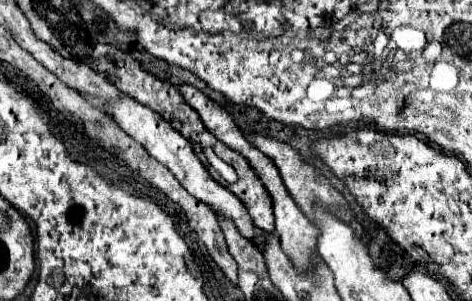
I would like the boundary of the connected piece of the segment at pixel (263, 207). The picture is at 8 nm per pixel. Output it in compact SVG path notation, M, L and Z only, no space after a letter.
M223 148L223 152L219 152L219 156L225 162L229 162L239 176L235 184L227 184L227 182L223 182L223 184L245 204L255 226L259 226L261 230L267 230L267 232L275 232L273 202L271 202L269 192L265 190L263 182L255 176L255 170L249 166L249 162L241 154L237 154L231 148Z

